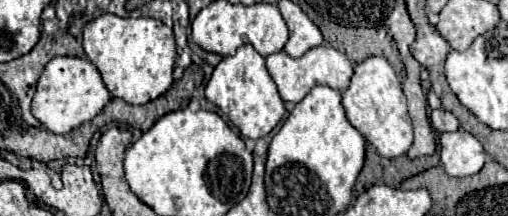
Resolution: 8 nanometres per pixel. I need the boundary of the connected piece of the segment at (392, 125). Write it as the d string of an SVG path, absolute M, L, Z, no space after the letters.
M367 57L357 63L349 87L343 91L341 105L349 123L387 159L405 155L413 143L413 127L401 83L385 57Z

